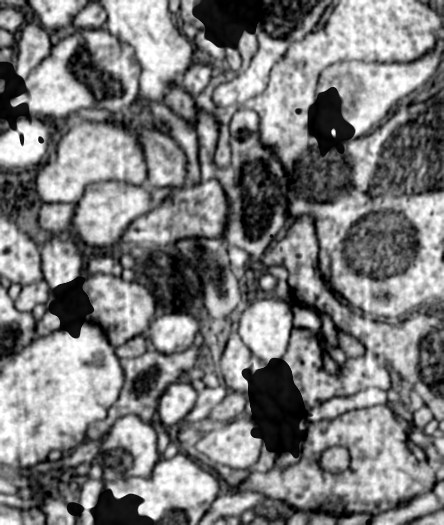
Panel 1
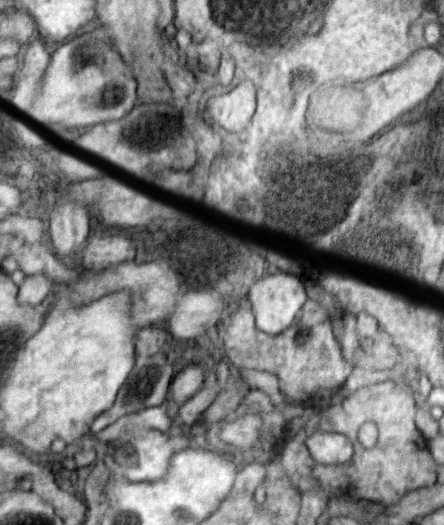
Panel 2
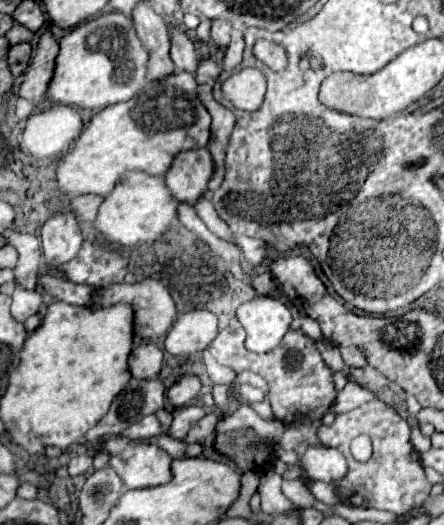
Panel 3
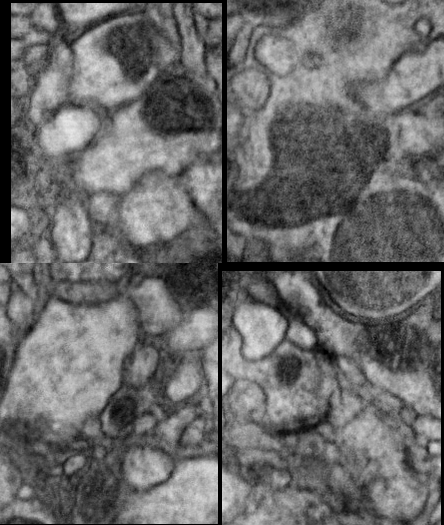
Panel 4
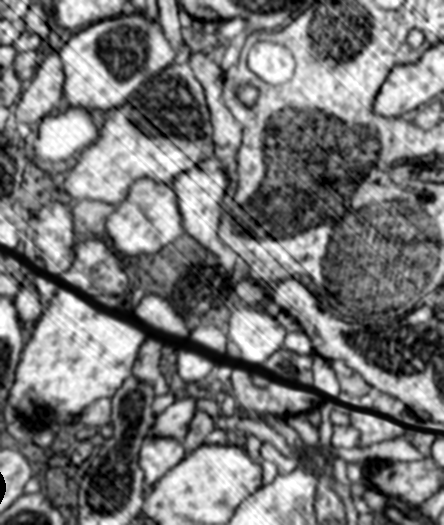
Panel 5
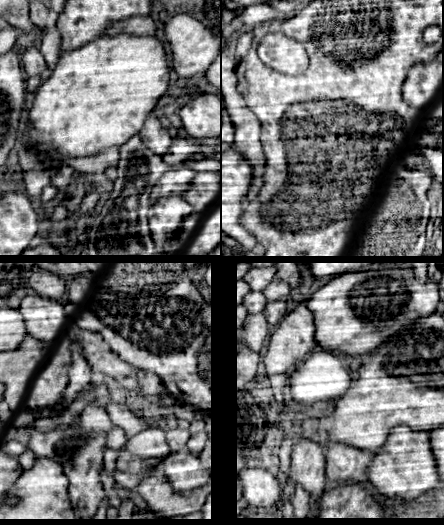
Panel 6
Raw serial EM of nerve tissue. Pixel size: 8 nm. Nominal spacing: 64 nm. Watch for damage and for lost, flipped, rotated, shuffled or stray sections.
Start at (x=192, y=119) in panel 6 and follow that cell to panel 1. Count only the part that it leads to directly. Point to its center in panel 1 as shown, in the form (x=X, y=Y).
(x=179, y=400)

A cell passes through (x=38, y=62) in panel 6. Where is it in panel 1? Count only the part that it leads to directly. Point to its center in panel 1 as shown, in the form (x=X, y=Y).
(x=37, y=293)

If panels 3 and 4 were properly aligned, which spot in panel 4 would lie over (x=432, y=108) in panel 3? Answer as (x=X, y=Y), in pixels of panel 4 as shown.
(x=436, y=107)

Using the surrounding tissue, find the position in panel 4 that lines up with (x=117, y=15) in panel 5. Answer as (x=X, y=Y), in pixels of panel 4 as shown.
(x=131, y=10)

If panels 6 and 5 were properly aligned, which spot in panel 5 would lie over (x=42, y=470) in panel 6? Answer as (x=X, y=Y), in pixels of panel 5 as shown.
(x=287, y=477)

